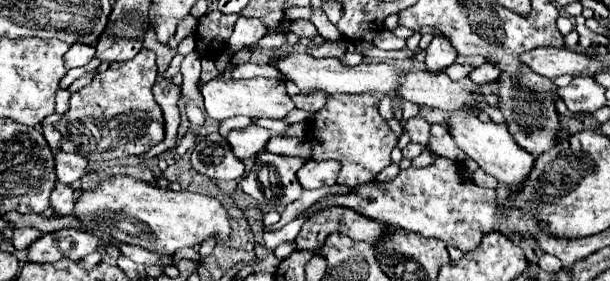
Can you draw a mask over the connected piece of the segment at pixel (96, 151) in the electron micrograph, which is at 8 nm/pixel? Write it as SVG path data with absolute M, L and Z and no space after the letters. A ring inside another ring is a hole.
M142 49L134 59L110 63L110 67L96 75L90 85L72 93L70 109L54 123L62 133L62 151L76 153L90 163L96 163L140 155L160 143L164 139L164 117L152 95L156 75L154 53Z

